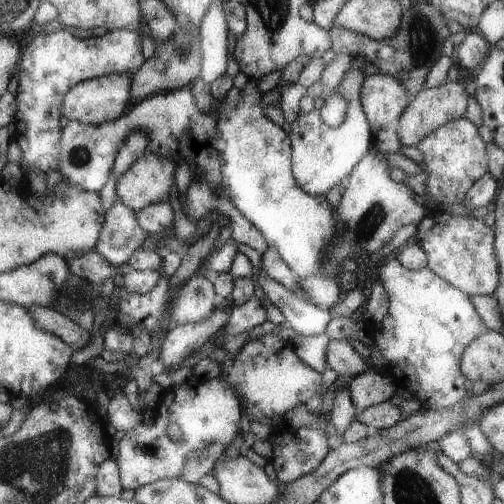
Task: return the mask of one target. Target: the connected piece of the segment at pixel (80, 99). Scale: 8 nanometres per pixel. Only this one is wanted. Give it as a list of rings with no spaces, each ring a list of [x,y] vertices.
[[[111,73],[100,77],[85,79],[64,92],[60,104],[63,121],[79,121],[83,124],[98,125],[123,115],[129,108],[131,78],[123,73]]]

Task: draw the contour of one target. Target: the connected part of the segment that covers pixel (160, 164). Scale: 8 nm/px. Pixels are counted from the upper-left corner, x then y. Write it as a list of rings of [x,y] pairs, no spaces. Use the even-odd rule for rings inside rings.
[[[143,153],[117,182],[117,200],[134,213],[153,203],[167,201],[173,186],[175,164],[156,154]]]

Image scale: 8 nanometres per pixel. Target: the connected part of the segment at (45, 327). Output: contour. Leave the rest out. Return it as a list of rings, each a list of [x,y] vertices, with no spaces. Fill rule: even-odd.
[[[29,304],[25,306],[31,322],[43,332],[51,332],[68,344],[72,350],[79,350],[90,340],[91,334],[85,332],[76,322],[64,316],[63,313],[46,306]]]

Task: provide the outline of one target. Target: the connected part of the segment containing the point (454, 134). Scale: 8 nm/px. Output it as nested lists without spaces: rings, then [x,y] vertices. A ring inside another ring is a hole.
[[[461,116],[436,128],[422,138],[415,148],[423,154],[421,168],[427,173],[425,190],[420,201],[426,206],[459,204],[464,200],[467,189],[478,176],[487,171],[486,144],[477,135],[477,127]],[[441,202],[441,205],[438,204]]]

